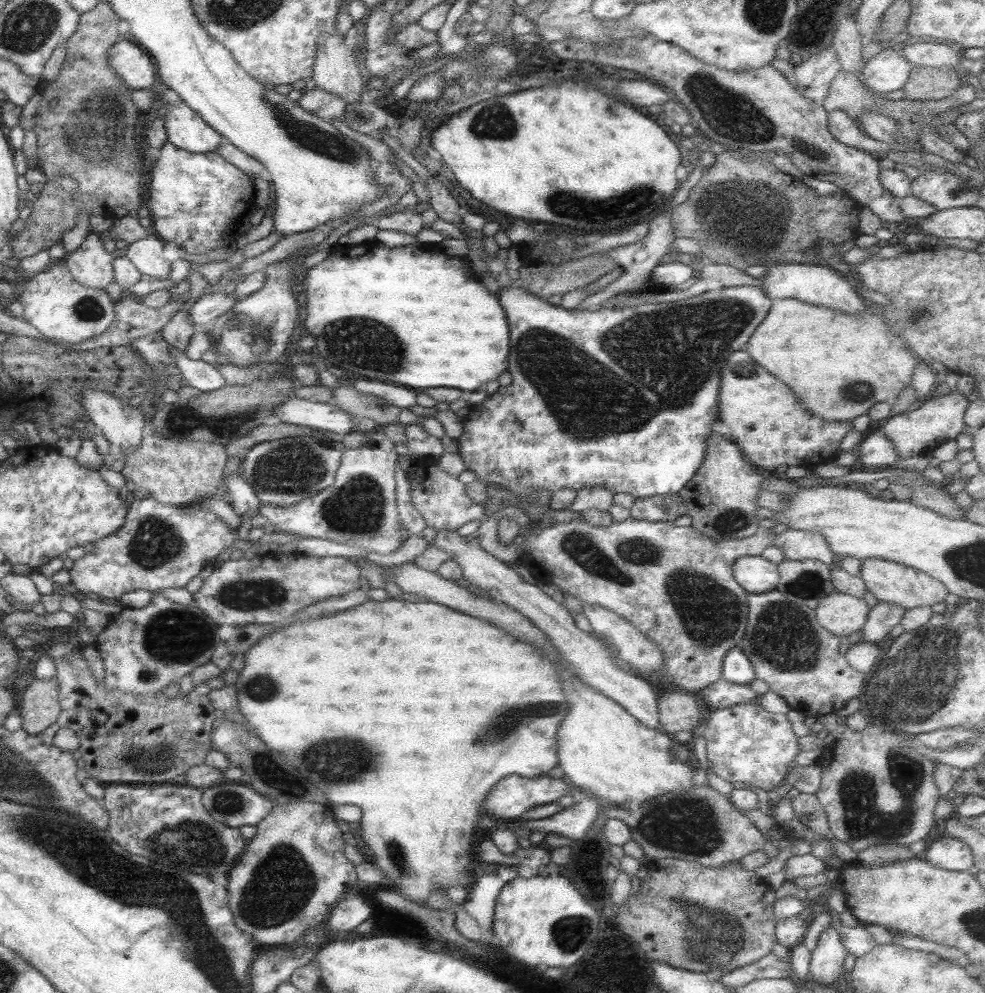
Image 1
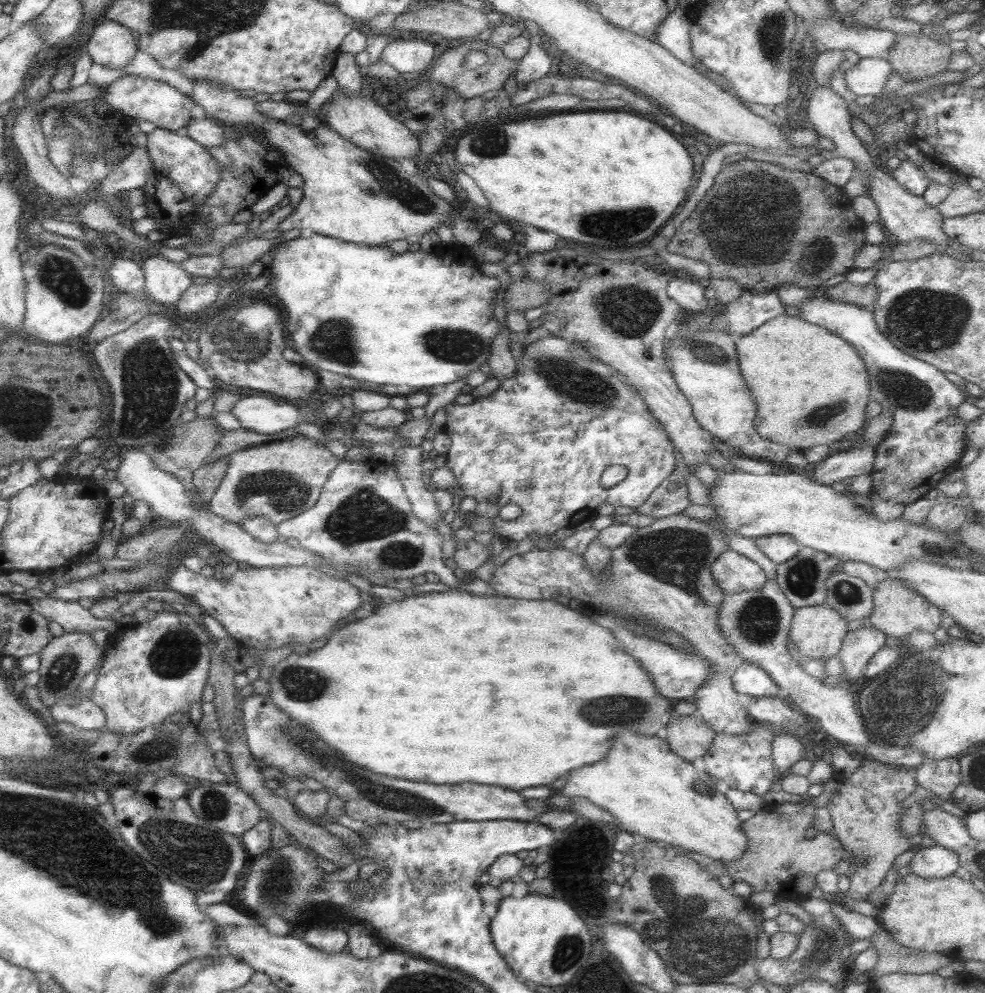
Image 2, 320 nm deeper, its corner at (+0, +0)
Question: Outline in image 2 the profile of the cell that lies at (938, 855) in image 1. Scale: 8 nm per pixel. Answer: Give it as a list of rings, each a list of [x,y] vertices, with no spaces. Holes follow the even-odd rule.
[[[935,845],[917,849],[908,865],[911,873],[919,878],[941,878],[954,874],[958,858],[952,851]]]

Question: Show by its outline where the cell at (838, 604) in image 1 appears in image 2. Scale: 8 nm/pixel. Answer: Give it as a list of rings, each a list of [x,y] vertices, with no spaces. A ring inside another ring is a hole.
[[[803,606],[793,611],[788,638],[803,658],[825,660],[838,653],[846,627],[847,623],[831,608]]]

